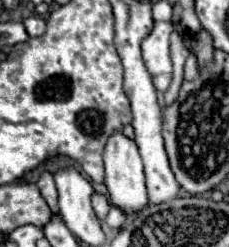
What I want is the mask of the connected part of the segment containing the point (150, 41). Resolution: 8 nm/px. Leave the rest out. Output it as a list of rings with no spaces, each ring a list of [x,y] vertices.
[[[155,21],[151,33],[141,43],[141,55],[147,71],[153,77],[153,85],[157,91],[167,91],[173,77],[171,43],[169,43],[171,31],[173,31],[171,23]]]

